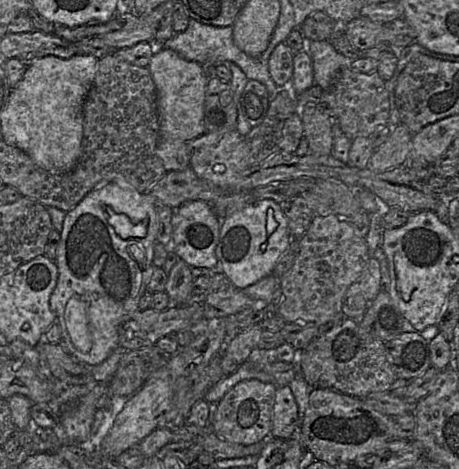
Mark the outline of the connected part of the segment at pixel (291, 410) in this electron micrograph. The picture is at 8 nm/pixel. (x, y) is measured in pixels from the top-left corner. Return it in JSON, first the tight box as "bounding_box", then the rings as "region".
{"bounding_box":[270,385,298,438],"region":[[[289,385],[276,390],[270,437],[291,438],[296,432],[298,405]]]}

